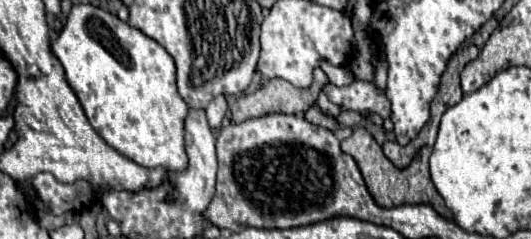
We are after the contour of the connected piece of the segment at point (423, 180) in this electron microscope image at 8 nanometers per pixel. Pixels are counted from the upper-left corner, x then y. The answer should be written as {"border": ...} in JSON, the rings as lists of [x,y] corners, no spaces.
{"border":[[[365,127],[355,129],[355,131],[351,133],[351,137],[343,139],[343,141],[341,141],[341,149],[343,149],[345,153],[349,153],[349,155],[357,161],[357,165],[359,165],[359,169],[361,169],[361,173],[363,173],[363,179],[365,179],[365,183],[367,183],[369,193],[373,195],[373,199],[375,199],[381,207],[395,207],[395,205],[401,205],[401,203],[429,203],[429,205],[433,205],[433,209],[435,209],[439,215],[443,215],[443,217],[447,217],[447,219],[453,217],[451,211],[447,209],[443,197],[437,193],[431,177],[429,177],[429,151],[431,151],[429,147],[419,149],[419,153],[413,157],[411,165],[405,167],[403,171],[397,169],[397,167],[383,155],[381,145],[371,137],[371,133],[369,133]]]}

